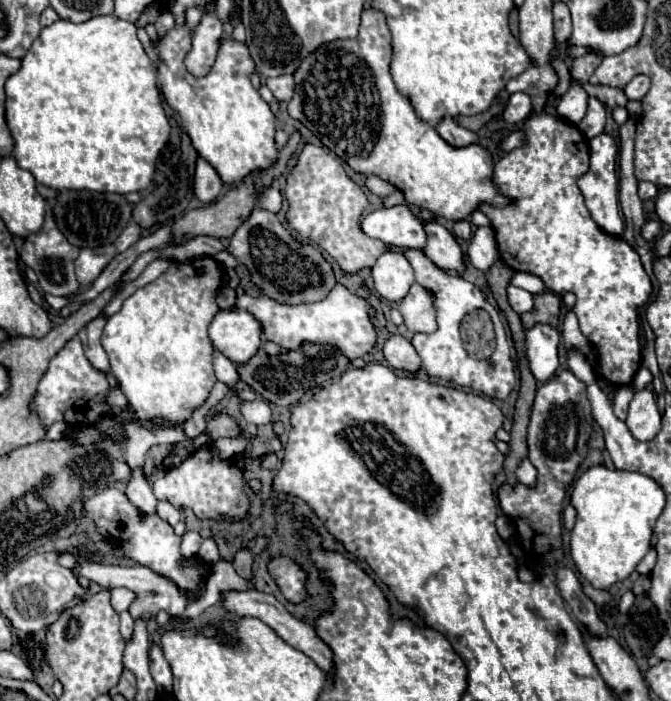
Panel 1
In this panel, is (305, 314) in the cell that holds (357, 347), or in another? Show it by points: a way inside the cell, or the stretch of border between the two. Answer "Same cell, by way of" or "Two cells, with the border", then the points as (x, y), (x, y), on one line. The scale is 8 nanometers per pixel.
Same cell, by way of (356, 348)

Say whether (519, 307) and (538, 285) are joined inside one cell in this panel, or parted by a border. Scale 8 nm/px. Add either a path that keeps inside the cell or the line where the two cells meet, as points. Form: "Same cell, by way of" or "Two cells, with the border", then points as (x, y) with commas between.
Two cells, with the border (510, 284), (515, 285), (515, 287), (520, 287), (521, 289), (525, 289), (525, 291), (532, 293), (534, 296)

